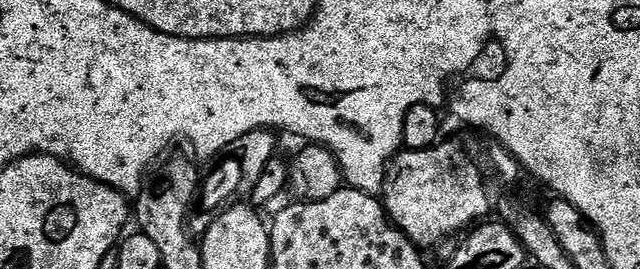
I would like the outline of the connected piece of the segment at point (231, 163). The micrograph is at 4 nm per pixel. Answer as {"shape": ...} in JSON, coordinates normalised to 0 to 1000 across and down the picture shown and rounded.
{"shape":[[[420,480],[394,487],[345,558],[345,636],[333,621],[322,651],[319,639],[311,680],[314,784],[303,781],[292,818],[292,840],[303,877],[319,877],[320,859],[333,833],[334,810],[352,773],[388,743],[394,729],[398,688],[405,688],[405,643],[411,643],[411,628],[417,628],[417,599],[423,599],[434,572],[431,513],[434,517],[434,506]]]}

